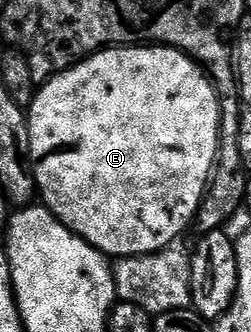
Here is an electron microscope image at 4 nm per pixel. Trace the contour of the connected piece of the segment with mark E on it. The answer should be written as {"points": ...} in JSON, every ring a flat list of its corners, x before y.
{"points":[[125,45,109,47,89,55,69,71,52,76,37,90,32,104,27,107,30,145,28,162,32,176,36,178,36,189,43,206,53,211,78,237,82,237,105,257,125,259,131,255,149,255,173,246,172,243,184,230,193,226,204,192,210,186,214,168,220,153,220,99,215,86,203,66,191,55,177,51,174,47,159,45]]}

